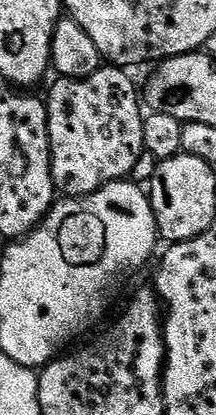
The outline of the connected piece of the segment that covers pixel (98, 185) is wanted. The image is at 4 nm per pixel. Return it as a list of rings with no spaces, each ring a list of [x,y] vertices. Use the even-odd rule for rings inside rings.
[[[103,67],[97,69],[92,75],[84,79],[72,79],[71,77],[58,77],[55,85],[50,89],[50,97],[45,98],[46,110],[48,111],[48,135],[50,136],[50,166],[52,167],[52,179],[54,180],[55,190],[66,197],[86,197],[89,193],[95,193],[110,185],[114,181],[129,178],[136,167],[136,159],[144,151],[144,127],[142,118],[144,116],[144,105],[140,100],[140,89],[134,86],[134,81],[129,77],[127,70],[122,67]]]

